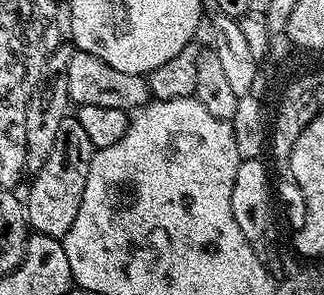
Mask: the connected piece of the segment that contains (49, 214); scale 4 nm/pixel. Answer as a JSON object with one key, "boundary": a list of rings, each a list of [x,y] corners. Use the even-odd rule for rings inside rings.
{"boundary":[[[75,118],[64,120],[58,142],[54,142],[54,150],[50,150],[46,162],[35,173],[36,181],[28,192],[28,200],[26,196],[28,227],[33,233],[62,238],[74,226],[78,208],[82,206],[93,151],[90,137],[82,130],[82,122]]]}

